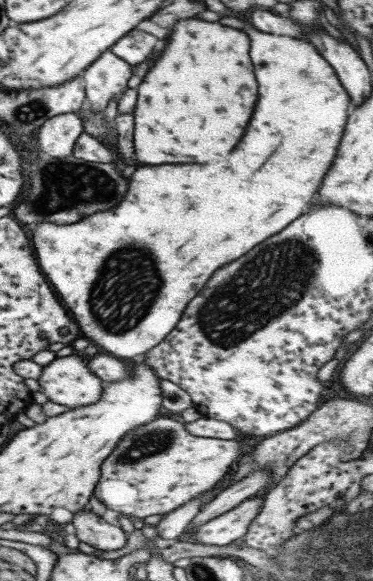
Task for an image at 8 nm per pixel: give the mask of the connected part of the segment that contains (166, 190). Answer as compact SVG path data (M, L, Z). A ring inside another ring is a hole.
M255 27L249 28L247 36L251 40L249 58L251 58L253 72L257 78L257 102L255 102L255 110L251 114L251 122L247 122L247 130L243 132L243 138L237 142L237 146L235 146L235 150L231 150L231 154L223 156L219 162L213 162L213 164L199 164L199 168L195 164L191 164L191 166L185 166L185 164L183 166L179 166L179 164L175 164L175 166L173 164L169 164L169 166L141 166L141 168L136 168L127 178L127 192L125 192L123 200L113 207L113 210L107 208L101 212L94 212L73 224L39 222L39 224L32 226L32 247L39 264L39 270L44 274L48 283L52 285L53 292L80 328L81 336L88 338L89 342L95 344L102 353L126 361L128 359L135 360L151 347L158 345L174 329L181 316L179 310L185 308L187 302L203 288L207 278L219 266L239 258L241 254L245 254L247 250L258 245L265 238L277 234L312 205L321 179L335 158L351 102L347 91L341 86L329 63L317 54L317 50L312 45L309 46L307 41L267 34L255 30Z

